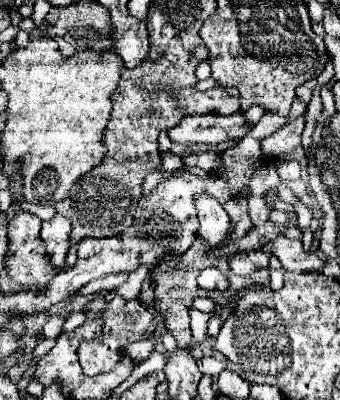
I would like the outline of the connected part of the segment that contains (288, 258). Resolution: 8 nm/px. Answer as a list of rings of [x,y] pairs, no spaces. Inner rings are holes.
[[[280,236],[280,238],[274,238],[274,240],[264,240],[260,250],[278,256],[286,270],[322,272],[322,268],[324,268],[324,262],[320,258],[306,256],[300,240],[290,240],[290,238],[282,238]]]

